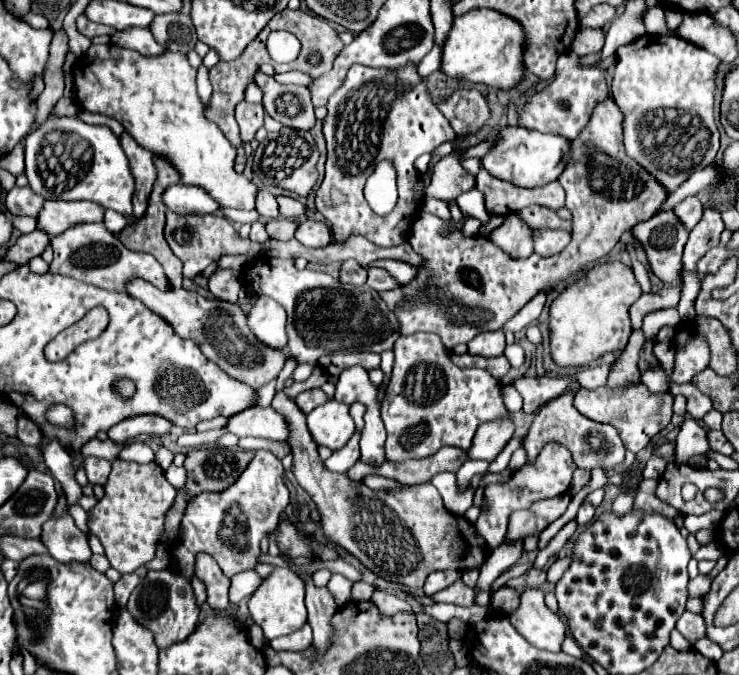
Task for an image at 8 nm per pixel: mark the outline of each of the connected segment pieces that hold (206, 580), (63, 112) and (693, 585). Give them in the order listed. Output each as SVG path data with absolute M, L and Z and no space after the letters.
M199 554L197 564L195 564L195 574L205 584L207 604L219 614L227 612L227 608L229 608L229 598L227 598L229 578L221 572L217 562L209 554Z
M63 96L63 98L53 106L51 114L57 114L57 116L77 116L77 104L75 104L71 98Z
M699 574L696 578L691 579L688 584L689 598L703 597L711 588L713 579L709 575Z

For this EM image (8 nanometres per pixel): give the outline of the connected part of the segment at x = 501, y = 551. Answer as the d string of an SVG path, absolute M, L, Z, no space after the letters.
M513 540L509 544L501 544L497 546L487 562L481 566L481 574L479 574L479 582L477 582L477 590L489 590L493 580L503 574L505 570L509 570L513 564L519 562L523 554L523 540Z

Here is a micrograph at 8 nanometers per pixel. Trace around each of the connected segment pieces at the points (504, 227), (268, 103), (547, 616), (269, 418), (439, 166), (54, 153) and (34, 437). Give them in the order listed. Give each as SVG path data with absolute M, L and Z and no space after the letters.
M509 214L499 228L491 230L489 238L513 258L527 258L533 254L533 232L519 214Z
M255 72L255 82L263 90L265 112L287 128L311 130L315 124L313 104L309 88L303 86L283 86L273 76Z
M527 588L521 594L521 604L509 614L513 626L525 636L529 644L549 652L561 652L565 640L565 622L557 612L551 612L545 604L545 592Z
M247 408L239 414L235 414L227 430L241 436L253 436L253 438L267 438L267 440L277 440L277 442L287 442L289 440L289 424L287 420L273 408Z
M455 150L441 158L433 168L433 178L427 188L427 196L441 200L455 200L459 194L475 188L475 178L459 164L461 154Z
M49 116L49 120L25 140L25 174L29 178L29 186L45 200L91 200L127 216L129 224L135 222L131 206L135 180L119 138L107 126L89 126L79 118Z
M23 414L19 416L19 432L17 432L17 438L19 438L23 444L33 446L33 448L41 442L41 436L39 436L39 432L37 432L37 426L33 426L31 420L25 418Z

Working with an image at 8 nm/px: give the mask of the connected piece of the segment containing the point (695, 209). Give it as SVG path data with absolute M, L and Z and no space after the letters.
M691 196L687 200L683 200L677 208L675 208L675 216L681 220L681 224L685 224L687 232L691 232L691 228L695 228L695 224L701 220L703 216L703 206L699 202L697 196Z

